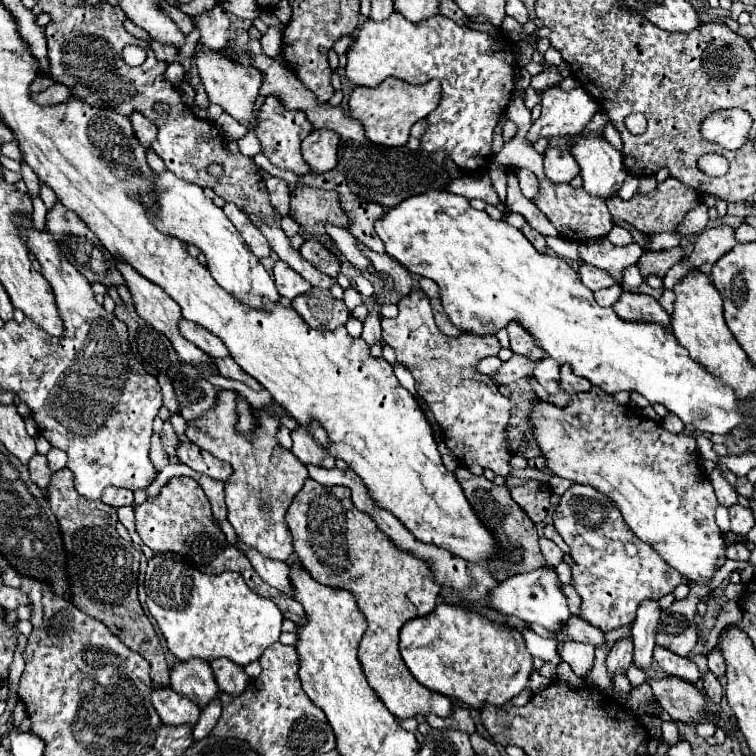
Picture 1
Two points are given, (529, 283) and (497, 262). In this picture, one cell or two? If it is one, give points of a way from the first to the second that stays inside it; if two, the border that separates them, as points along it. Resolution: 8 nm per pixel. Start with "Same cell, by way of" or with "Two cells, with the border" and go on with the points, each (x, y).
Same cell, by way of (526, 278)

